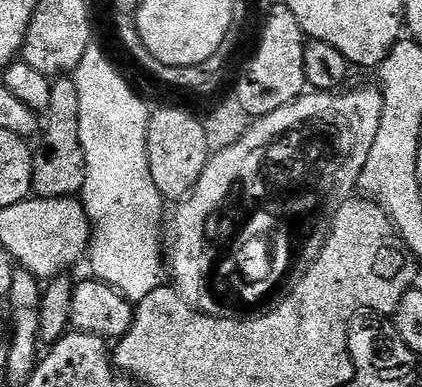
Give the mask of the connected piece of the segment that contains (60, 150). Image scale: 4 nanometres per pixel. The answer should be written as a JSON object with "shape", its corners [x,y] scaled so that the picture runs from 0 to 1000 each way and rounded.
{"shape":[[[142,199],[123,214],[118,282],[109,289],[109,336],[102,349],[104,372],[95,390],[90,380],[83,393],[76,426],[78,496],[100,514],[168,514],[187,506],[204,478],[204,395],[190,362],[190,284],[178,202]]]}

